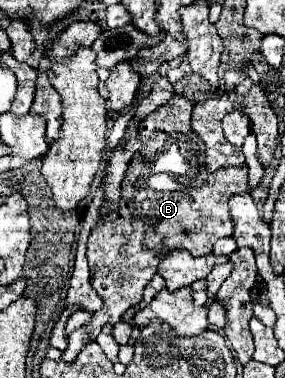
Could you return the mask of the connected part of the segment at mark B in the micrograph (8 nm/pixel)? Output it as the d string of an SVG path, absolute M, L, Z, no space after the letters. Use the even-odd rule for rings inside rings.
M173 94L167 104L159 106L139 124L139 138L143 146L129 162L129 170L121 184L121 198L119 198L117 210L111 212L107 220L95 228L95 232L91 232L89 242L87 242L91 286L103 300L103 308L93 312L89 324L69 334L69 346L63 352L65 362L73 362L77 354L85 348L85 344L97 338L97 334L101 332L105 324L117 324L121 316L127 312L127 308L141 300L143 288L147 286L151 276L157 272L159 262L169 252L173 252L175 248L185 248L193 256L207 256L213 252L213 244L219 238L233 234L233 222L231 222L227 202L233 194L249 192L249 176L247 176L249 168L227 166L227 168L219 168L217 172L207 172L207 168L203 168L203 162L201 162L203 140L199 140L199 136L191 132L191 112L193 112L193 102L183 96ZM167 156L187 156L187 162L185 162L187 166L183 168L181 174L167 172Z

